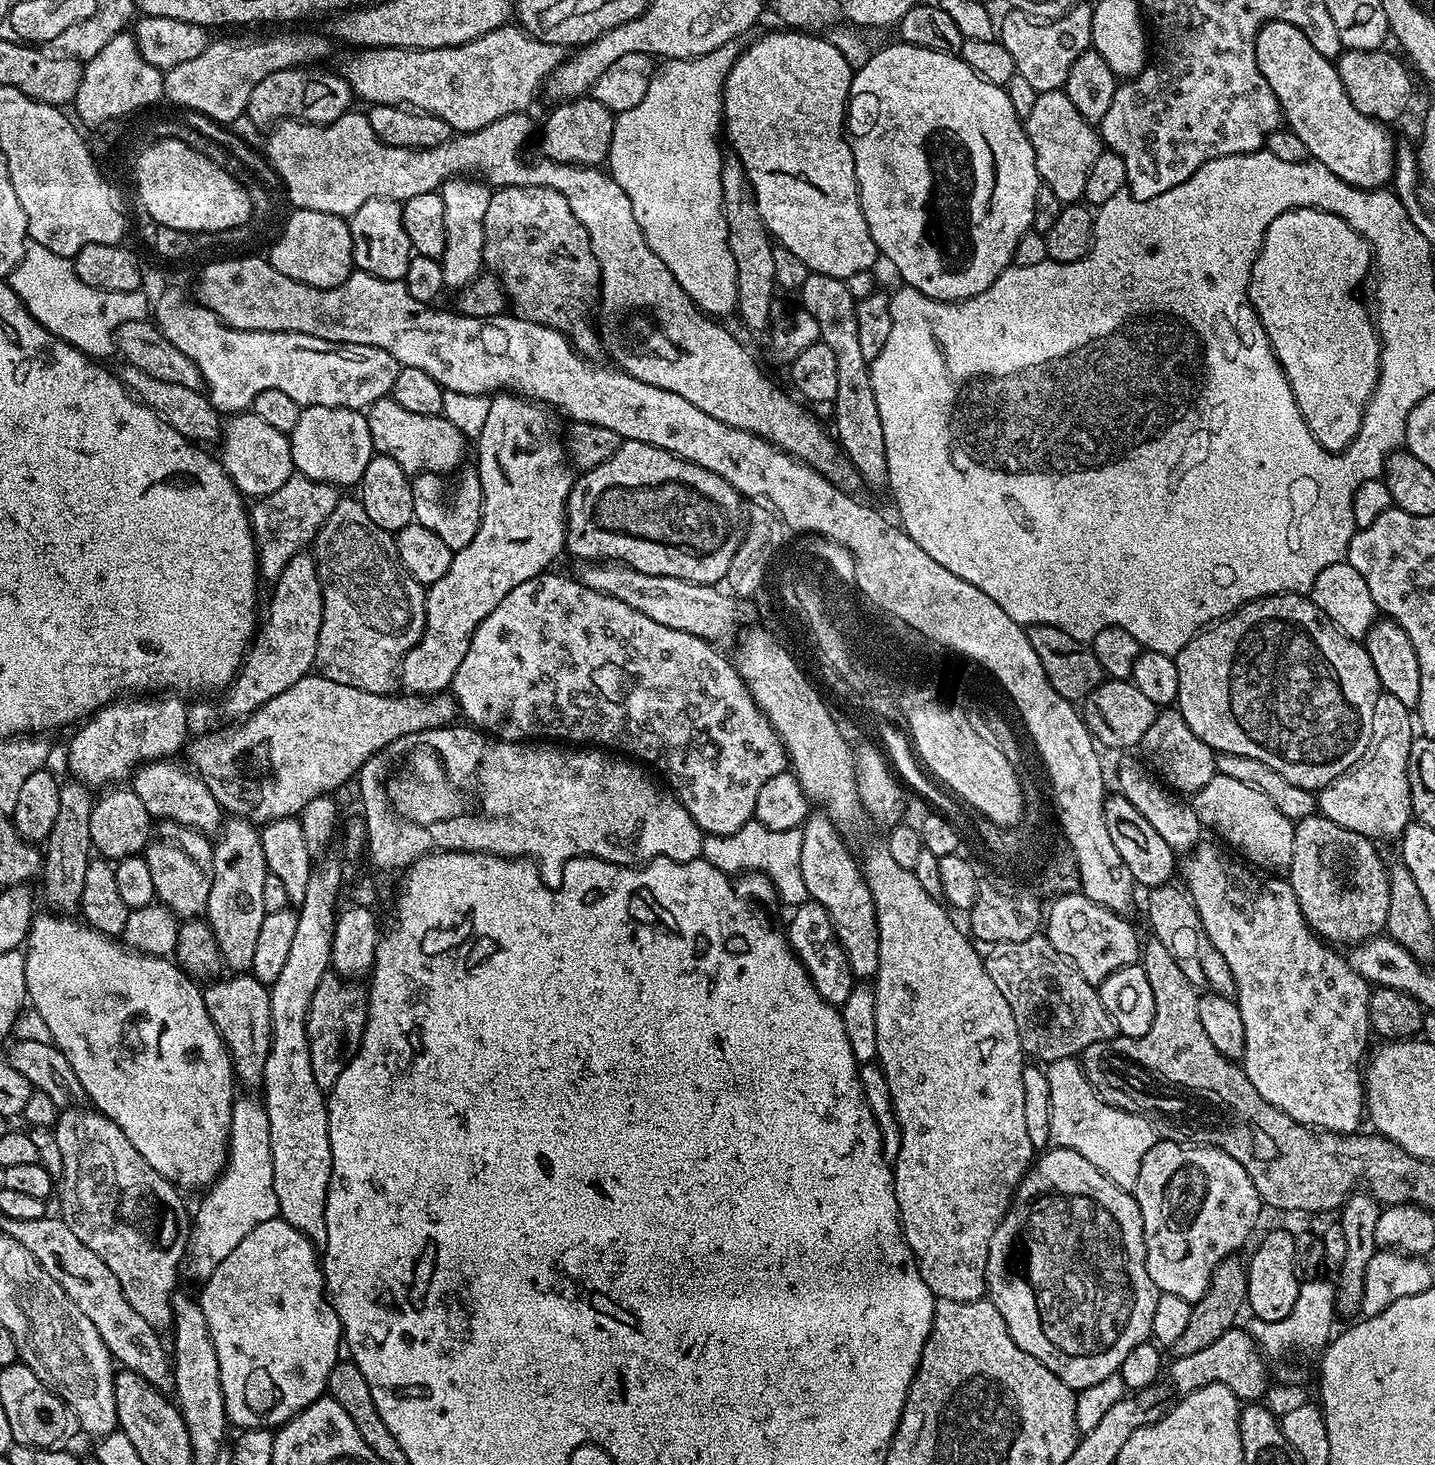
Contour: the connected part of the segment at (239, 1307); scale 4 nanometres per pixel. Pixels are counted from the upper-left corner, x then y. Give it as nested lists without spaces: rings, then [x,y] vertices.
[[[277,1218],[270,1222],[262,1222],[258,1226],[254,1226],[254,1230],[250,1230],[250,1234],[246,1234],[242,1238],[242,1242],[238,1242],[238,1246],[234,1246],[234,1250],[230,1250],[230,1254],[226,1254],[226,1258],[222,1258],[222,1262],[218,1262],[213,1267],[212,1273],[206,1277],[203,1284],[204,1290],[200,1296],[198,1295],[198,1303],[205,1312],[210,1337],[213,1338],[214,1351],[218,1358],[222,1398],[225,1400],[225,1414],[227,1423],[233,1429],[234,1427],[236,1430],[279,1429],[280,1425],[285,1424],[287,1420],[294,1419],[299,1412],[306,1410],[306,1406],[310,1406],[315,1400],[325,1395],[330,1370],[334,1370],[342,1352],[342,1329],[338,1314],[334,1310],[324,1286],[324,1269],[321,1257],[318,1255],[317,1245],[313,1244],[311,1240],[307,1240],[298,1229],[287,1224],[285,1220]]]

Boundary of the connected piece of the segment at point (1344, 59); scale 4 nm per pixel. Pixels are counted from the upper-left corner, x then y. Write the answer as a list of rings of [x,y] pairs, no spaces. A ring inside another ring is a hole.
[[[1350,48],[1341,51],[1335,61],[1336,73],[1338,78],[1342,78],[1342,86],[1350,102],[1354,102],[1355,108],[1362,114],[1381,122],[1398,119],[1407,110],[1408,103],[1412,100],[1413,73],[1399,55],[1396,57],[1394,53],[1388,51],[1384,48],[1374,50]]]

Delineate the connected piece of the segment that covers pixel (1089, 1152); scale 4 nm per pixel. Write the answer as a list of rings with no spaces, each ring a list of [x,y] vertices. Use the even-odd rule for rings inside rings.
[[[1079,1059],[1053,1060],[1047,1065],[1046,1071],[1050,1082],[1051,1143],[1055,1147],[1069,1148],[1082,1154],[1086,1162],[1093,1164],[1103,1176],[1110,1178],[1110,1182],[1114,1182],[1120,1188],[1135,1189],[1142,1158],[1146,1158],[1146,1150],[1150,1150],[1150,1146],[1154,1146],[1158,1139],[1158,1133],[1151,1122],[1132,1112],[1123,1112],[1120,1108],[1115,1108],[1105,1102],[1090,1086]]]

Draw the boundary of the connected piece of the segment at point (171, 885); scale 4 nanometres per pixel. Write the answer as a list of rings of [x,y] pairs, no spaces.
[[[173,820],[159,821],[153,827],[142,855],[150,866],[156,900],[180,918],[200,918],[207,913],[214,858],[213,841],[205,833],[182,826]]]

